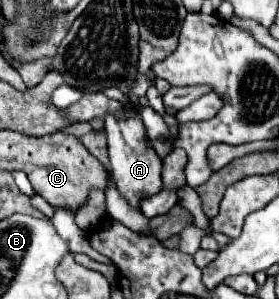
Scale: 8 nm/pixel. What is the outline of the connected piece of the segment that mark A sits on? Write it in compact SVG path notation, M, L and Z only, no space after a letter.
M125 107L129 113L127 119L117 119L111 113L105 117L105 131L109 141L109 159L111 159L111 175L115 179L115 185L119 191L123 191L123 199L127 197L127 203L133 203L135 209L139 209L139 203L147 195L155 195L161 191L161 159L157 157L155 149L149 143L149 137L145 133L141 117Z

